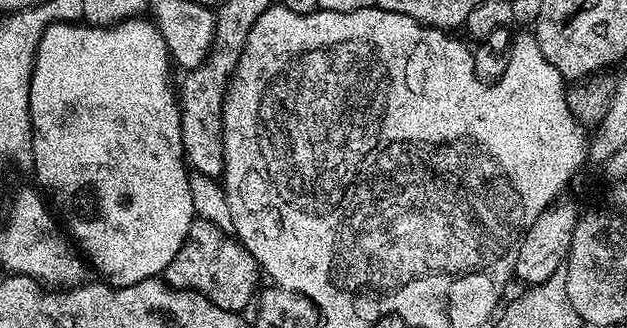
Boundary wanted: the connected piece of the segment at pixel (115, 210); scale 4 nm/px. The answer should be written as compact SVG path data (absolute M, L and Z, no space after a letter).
M134 17L112 25L78 25L76 22L54 21L41 35L41 40L37 42L37 54L31 59L31 74L27 80L27 90L29 120L33 123L31 160L33 159L33 167L37 170L37 179L49 190L48 198L50 200L53 198L57 202L58 209L65 214L65 219L69 222L68 234L75 240L84 258L88 262L90 259L105 274L102 276L108 277L117 285L138 283L165 272L169 262L177 256L179 249L185 244L189 227L195 218L189 188L190 172L187 170L181 136L181 104L178 92L175 87L173 91L172 85L169 84L169 63L171 67L171 54L161 36L160 28L145 17Z

